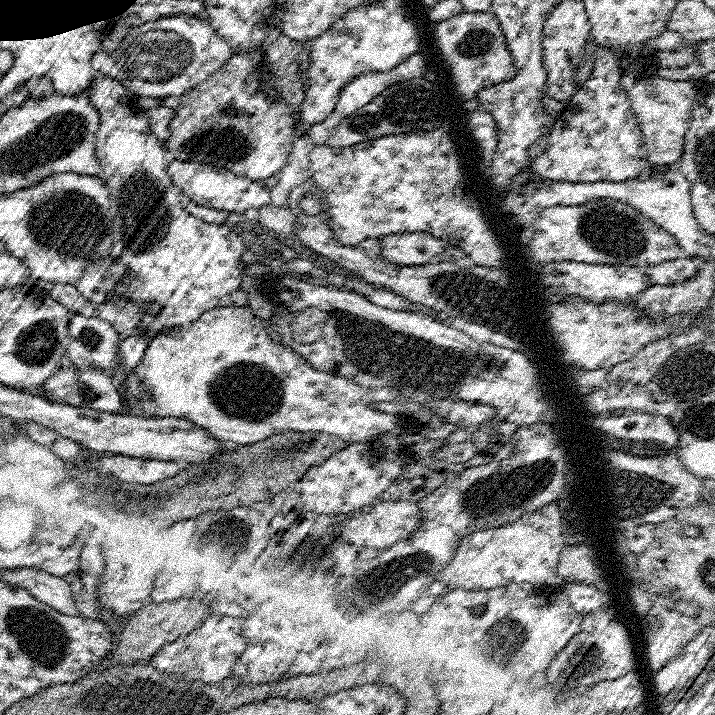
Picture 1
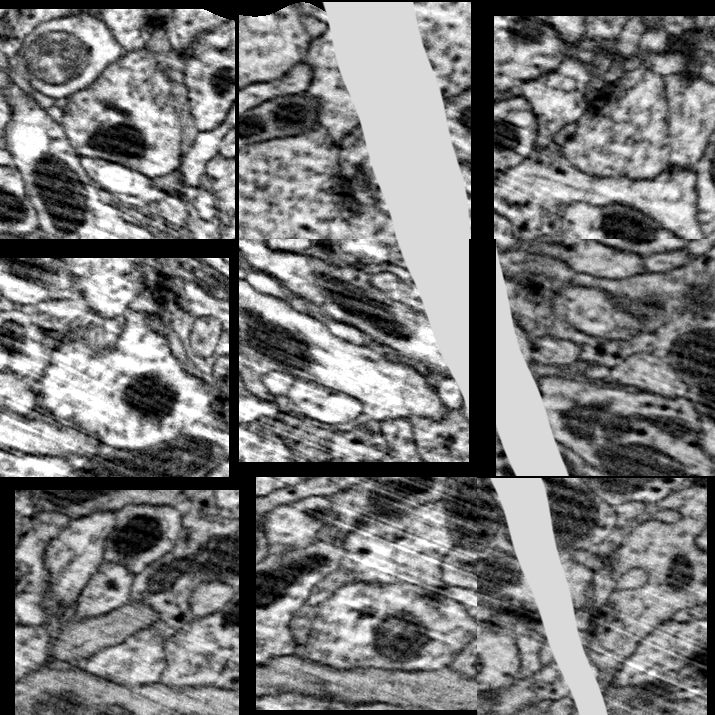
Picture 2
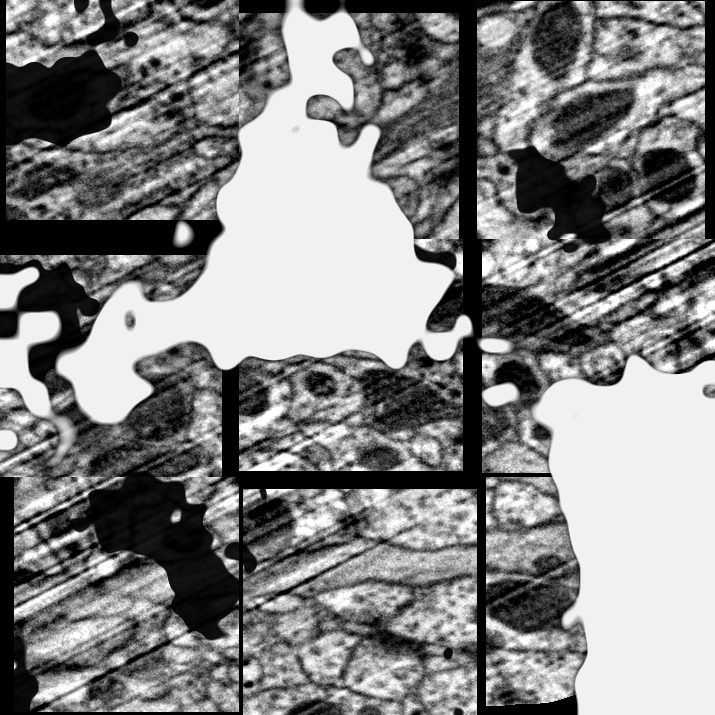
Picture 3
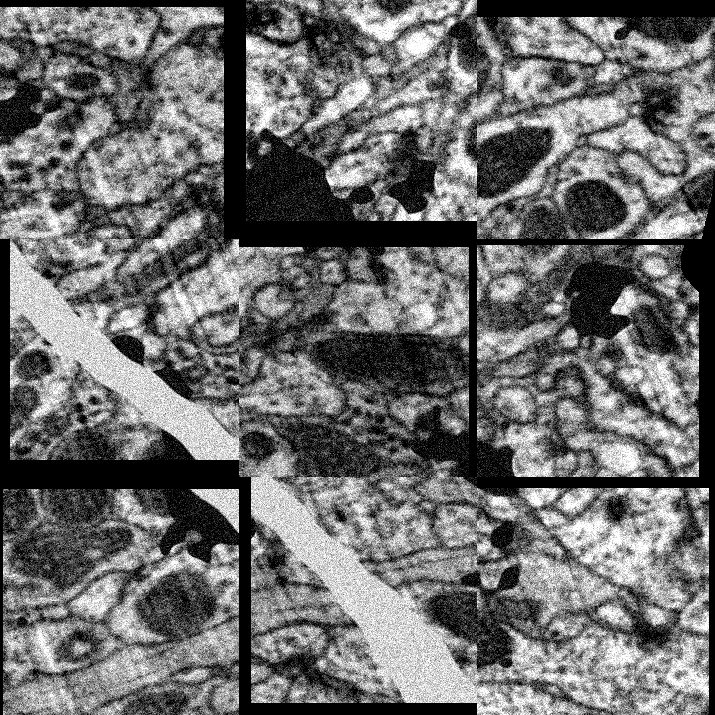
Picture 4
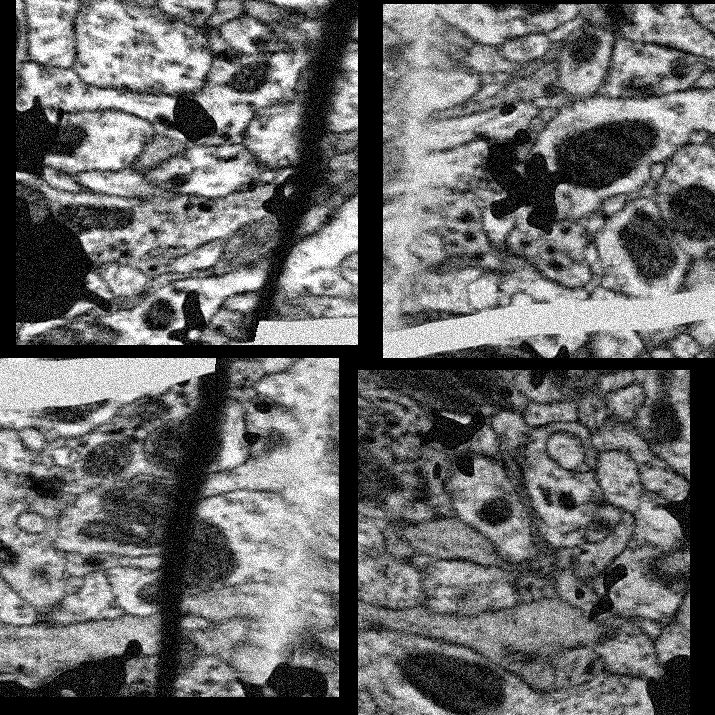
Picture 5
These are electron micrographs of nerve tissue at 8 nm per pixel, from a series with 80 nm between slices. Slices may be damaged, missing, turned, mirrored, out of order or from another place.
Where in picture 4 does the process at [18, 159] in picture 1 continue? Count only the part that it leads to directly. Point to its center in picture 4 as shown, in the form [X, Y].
[535, 25]

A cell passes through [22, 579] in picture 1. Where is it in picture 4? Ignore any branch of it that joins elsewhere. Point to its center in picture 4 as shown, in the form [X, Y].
[574, 502]

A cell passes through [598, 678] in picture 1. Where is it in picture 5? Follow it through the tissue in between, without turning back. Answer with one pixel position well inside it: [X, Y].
[143, 592]

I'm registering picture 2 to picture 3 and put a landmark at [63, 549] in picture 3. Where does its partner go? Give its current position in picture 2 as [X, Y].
[620, 661]

